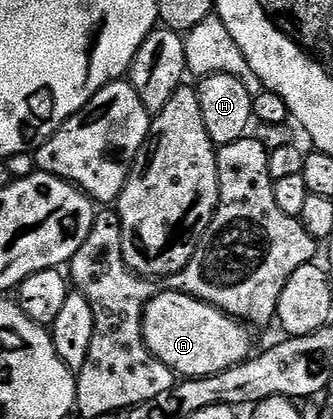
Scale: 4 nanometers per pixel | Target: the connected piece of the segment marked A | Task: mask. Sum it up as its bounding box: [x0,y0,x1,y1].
[144,290,253,378]

